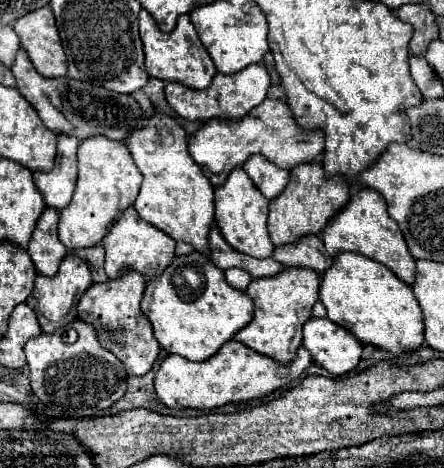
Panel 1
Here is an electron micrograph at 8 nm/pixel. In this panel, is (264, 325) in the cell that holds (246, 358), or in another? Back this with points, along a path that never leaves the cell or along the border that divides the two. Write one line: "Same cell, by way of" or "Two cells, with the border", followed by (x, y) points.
Two cells, with the border (234, 338), (236, 341), (244, 343), (244, 345), (256, 351), (256, 353), (274, 359), (280, 365), (291, 363), (295, 359), (298, 349), (302, 346)

